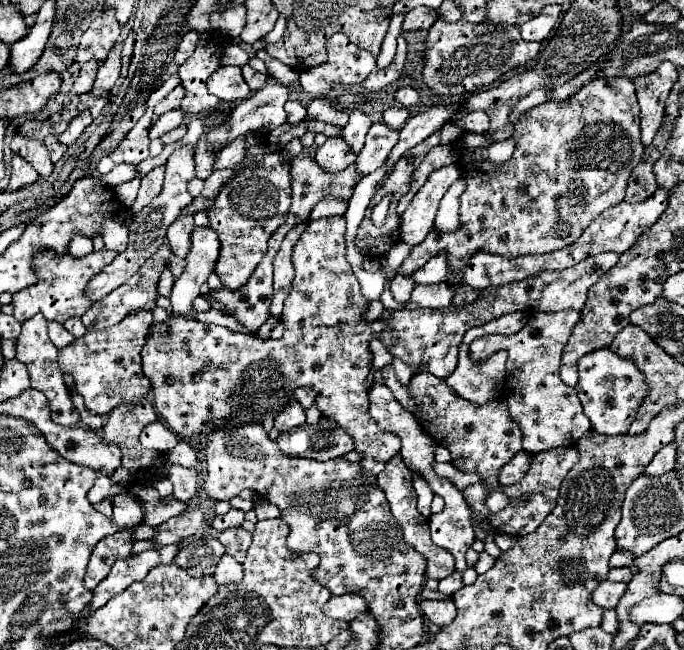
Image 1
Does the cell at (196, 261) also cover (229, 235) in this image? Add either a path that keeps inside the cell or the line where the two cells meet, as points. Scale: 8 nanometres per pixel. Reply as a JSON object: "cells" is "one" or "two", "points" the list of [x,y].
{"cells":"two","points":[[209,226],[218,234],[218,239],[220,240],[219,257],[214,272]]}

